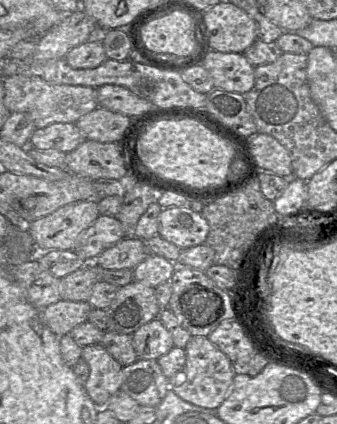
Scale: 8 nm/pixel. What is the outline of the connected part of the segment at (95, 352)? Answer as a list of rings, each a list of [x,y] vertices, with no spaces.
[[[100,344],[82,347],[81,358],[90,368],[85,391],[98,408],[103,408],[108,399],[120,390],[123,366]]]

